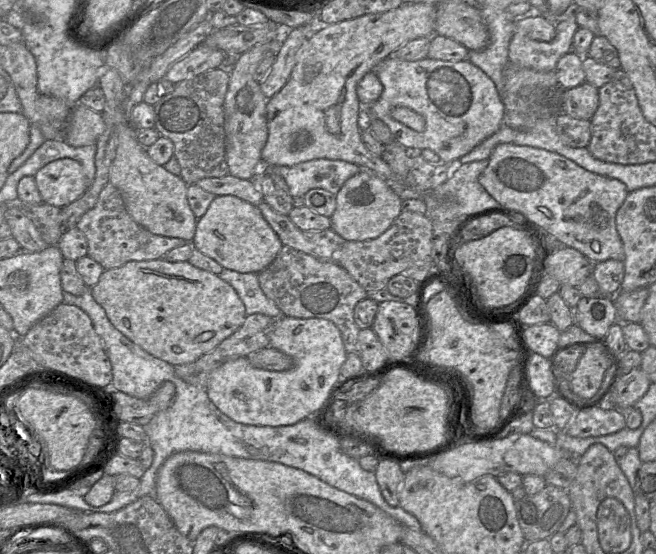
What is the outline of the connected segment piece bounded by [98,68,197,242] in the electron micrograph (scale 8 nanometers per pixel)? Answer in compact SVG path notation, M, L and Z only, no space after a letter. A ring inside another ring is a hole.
M109 68L100 78L98 86L105 96L103 111L112 116L116 132L116 154L109 170L109 182L120 192L130 217L149 232L165 237L191 242L196 229L197 218L187 201L187 184L156 164L136 138L136 130L129 123L123 111L125 84L120 74Z

